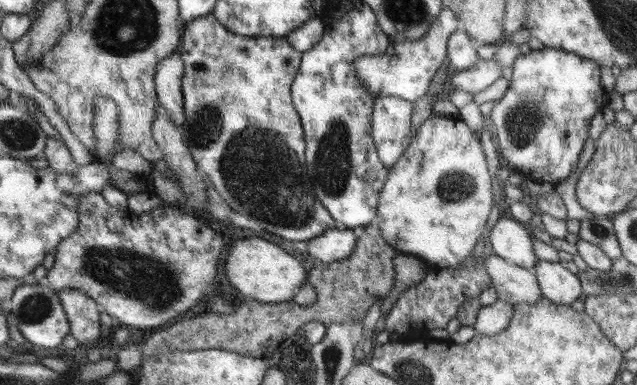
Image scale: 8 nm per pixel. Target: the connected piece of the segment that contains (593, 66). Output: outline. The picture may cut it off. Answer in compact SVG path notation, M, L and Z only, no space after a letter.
M544 46L529 54L516 56L512 67L510 85L504 97L493 103L487 122L496 126L499 154L502 161L519 173L536 182L549 182L553 185L570 176L578 162L578 154L588 138L590 118L606 104L609 96L600 86L600 68L592 59Z

